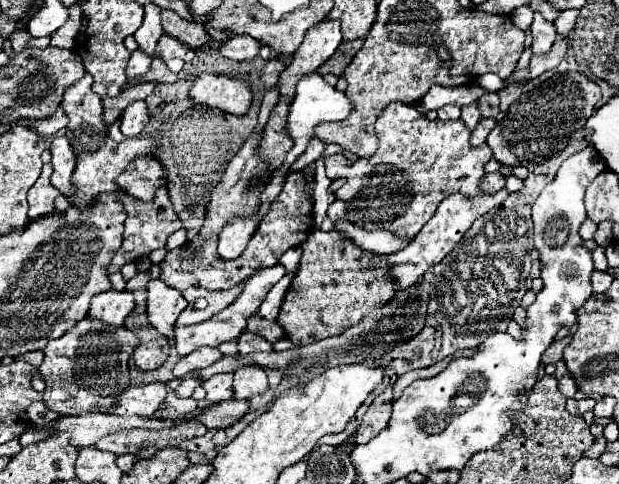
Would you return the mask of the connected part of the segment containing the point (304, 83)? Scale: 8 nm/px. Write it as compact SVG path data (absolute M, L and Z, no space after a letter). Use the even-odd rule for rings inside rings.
M306 73L306 75L302 75L302 79L300 79L298 85L296 85L296 95L294 95L294 99L292 99L292 103L290 103L290 107L288 107L288 117L286 117L286 133L288 133L288 137L292 139L294 145L292 145L292 149L288 151L284 163L274 171L272 179L270 179L268 185L264 187L266 191L260 193L260 199L262 199L262 201L260 201L258 213L268 211L272 199L276 199L276 195L278 195L278 191L282 189L282 183L284 183L288 171L290 171L290 165L292 165L294 159L306 149L310 137L314 135L314 127L316 127L318 123L322 123L322 121L342 121L342 119L346 119L346 115L348 115L350 111L352 111L352 103L346 99L346 95L344 95L342 91L338 91L336 87L328 85L328 83L322 79L322 75L318 75L318 73Z

